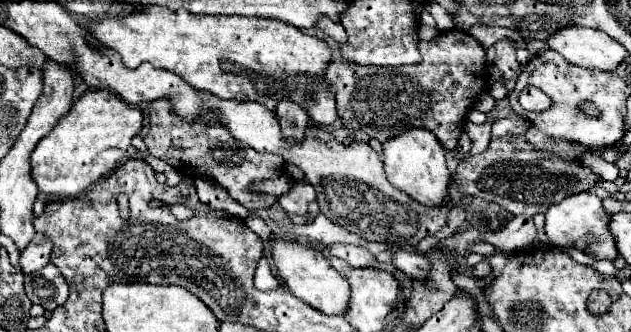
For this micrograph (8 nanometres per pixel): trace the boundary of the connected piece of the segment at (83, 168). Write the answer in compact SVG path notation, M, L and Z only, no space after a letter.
M88 89L74 101L70 111L58 119L54 129L32 153L32 177L44 195L76 197L94 181L108 175L126 155L132 137L144 127L142 109L128 105L108 89Z

